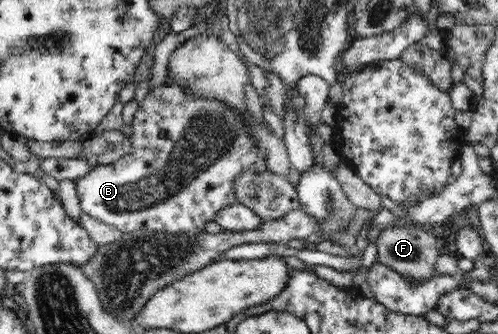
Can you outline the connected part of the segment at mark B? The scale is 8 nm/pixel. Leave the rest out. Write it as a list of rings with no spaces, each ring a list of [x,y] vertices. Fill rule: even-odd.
[[[168,76],[154,93],[148,93],[148,97],[139,103],[132,125],[121,131],[131,141],[132,151],[115,162],[96,166],[75,182],[81,211],[113,225],[124,234],[147,230],[162,234],[202,235],[206,221],[216,221],[221,212],[240,205],[236,194],[238,177],[244,173],[268,171],[268,156],[257,145],[249,123],[231,105],[219,97],[194,96],[187,83],[175,83]]]

